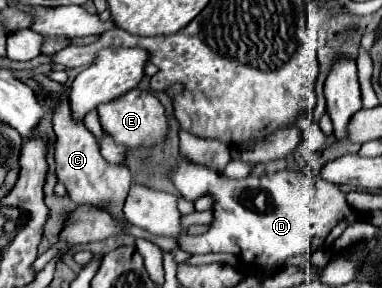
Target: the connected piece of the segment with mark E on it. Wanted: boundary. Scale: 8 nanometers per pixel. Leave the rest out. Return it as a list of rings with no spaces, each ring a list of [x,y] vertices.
[[[133,88],[131,92],[125,92],[123,96],[111,100],[107,104],[99,104],[97,112],[99,112],[99,118],[101,118],[103,130],[107,130],[115,138],[115,142],[119,142],[127,148],[159,144],[167,134],[165,110],[163,110],[161,102],[147,90]]]

